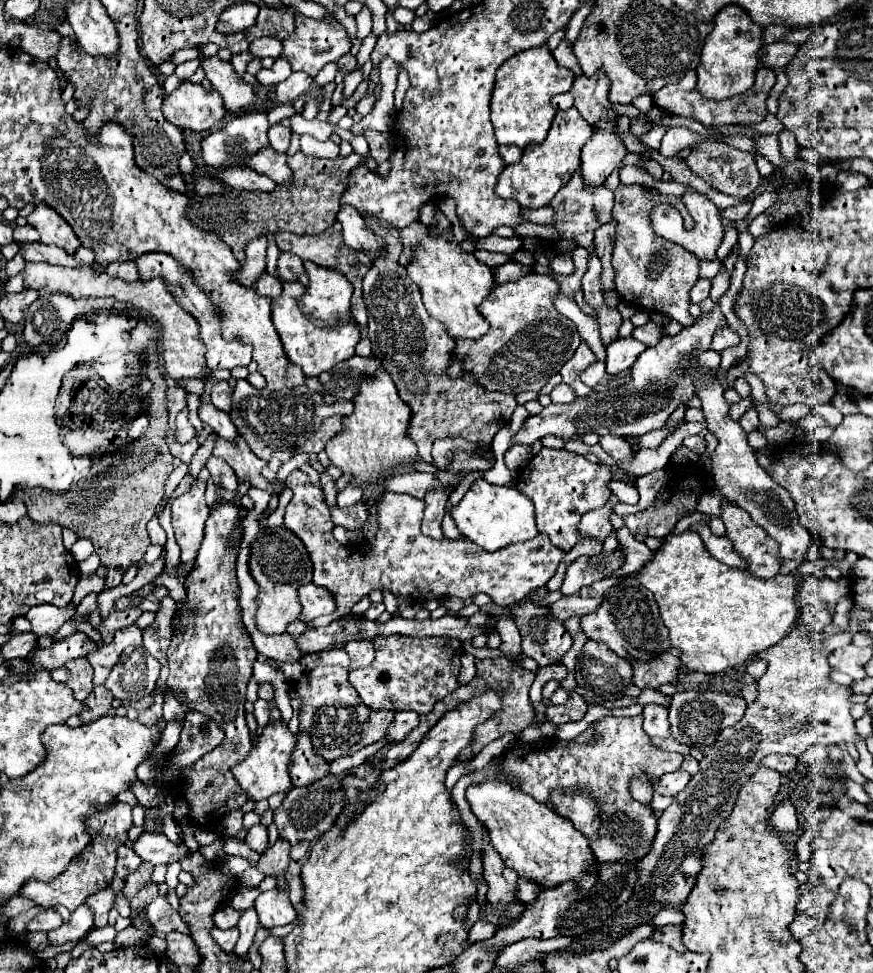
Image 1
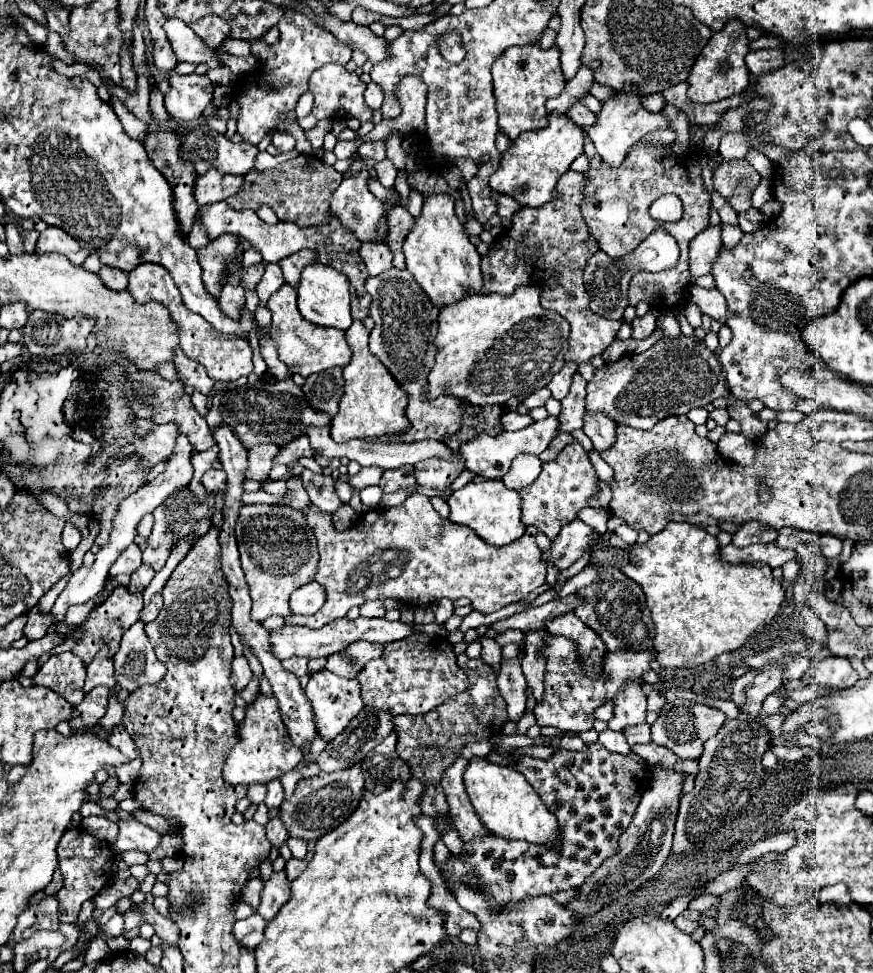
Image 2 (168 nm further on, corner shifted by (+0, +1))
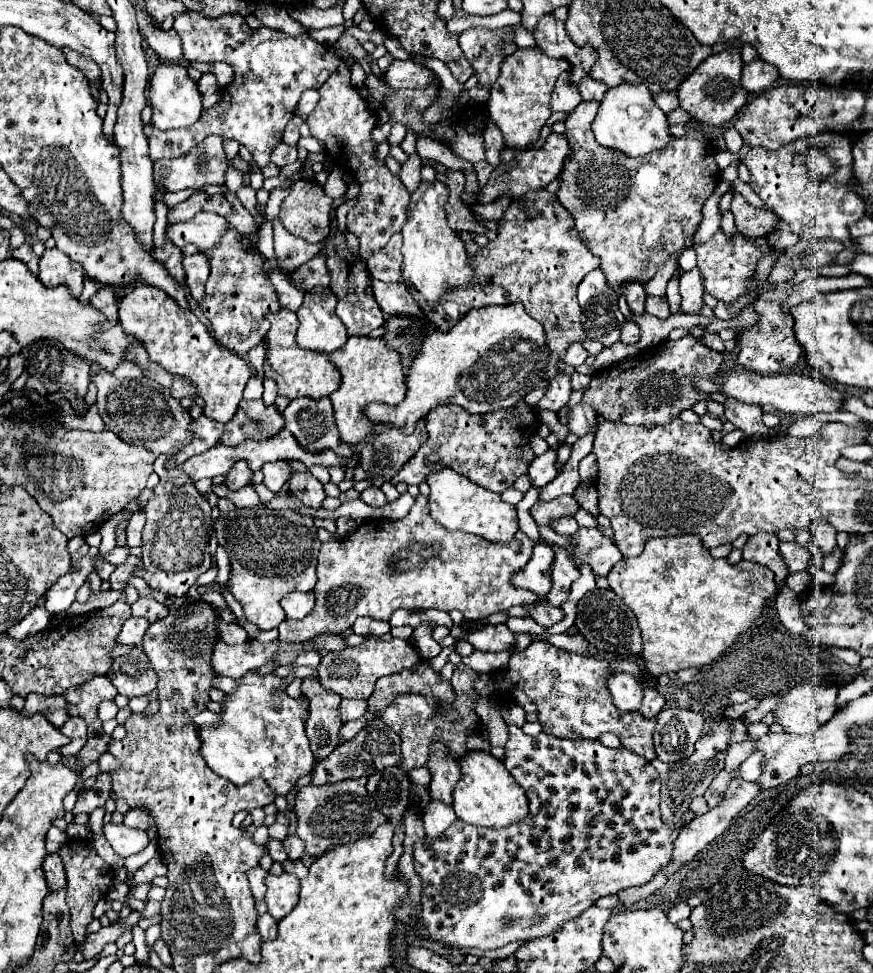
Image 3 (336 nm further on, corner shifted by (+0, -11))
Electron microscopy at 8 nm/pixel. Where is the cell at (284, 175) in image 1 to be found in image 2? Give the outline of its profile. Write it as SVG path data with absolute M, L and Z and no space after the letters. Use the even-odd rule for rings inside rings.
M200 125L182 139L182 155L194 163L198 175L204 175L210 167L222 173L246 175L256 167L258 147L244 141L232 143L208 125Z

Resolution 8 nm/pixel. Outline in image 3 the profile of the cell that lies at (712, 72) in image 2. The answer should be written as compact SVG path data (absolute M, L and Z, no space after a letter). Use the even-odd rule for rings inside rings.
M738 47L726 49L718 55L710 55L678 87L680 107L698 123L706 123L706 125L712 125L712 127L730 123L730 119L748 103L748 93L740 87L742 65L744 63L742 63Z

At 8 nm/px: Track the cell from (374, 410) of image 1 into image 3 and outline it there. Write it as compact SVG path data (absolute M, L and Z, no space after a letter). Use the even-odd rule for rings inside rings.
M356 335L356 337L348 337L344 347L340 347L340 351L334 351L330 355L330 361L336 365L336 369L342 375L340 387L330 395L340 439L344 443L354 445L354 443L364 441L374 431L374 425L362 413L362 409L368 403L376 401L376 403L386 403L386 405L398 405L404 399L406 383L404 383L400 355L388 349L382 337L372 339L372 337Z

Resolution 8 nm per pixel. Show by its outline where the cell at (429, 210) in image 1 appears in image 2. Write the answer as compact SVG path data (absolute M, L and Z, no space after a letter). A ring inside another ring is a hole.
M404 170L398 171L394 187L402 198L402 206L405 206L410 193L410 186L406 180L406 172Z

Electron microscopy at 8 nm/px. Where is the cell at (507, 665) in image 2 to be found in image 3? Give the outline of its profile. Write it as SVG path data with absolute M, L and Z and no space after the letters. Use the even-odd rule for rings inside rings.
M508 727L508 729L510 729L510 739L504 747L504 751L506 751L504 753L504 765L512 773L516 783L528 795L528 809L530 809L528 819L524 819L524 823L512 823L512 825L508 825L500 831L496 831L492 827L472 827L470 823L456 819L454 825L450 825L442 833L442 837L428 837L426 835L424 839L420 839L420 843L416 843L416 847L414 847L414 867L416 867L416 873L420 875L420 881L424 883L424 899L420 899L422 909L414 917L414 923L410 923L416 937L430 939L430 941L442 943L446 947L454 947L454 949L480 949L480 951L500 949L500 947L504 947L512 941L528 941L528 939L548 937L548 935L552 935L552 931L558 931L566 921L576 919L580 913L584 913L588 907L592 907L600 897L614 895L622 889L646 885L648 881L652 881L658 871L662 871L664 867L668 867L672 863L672 849L674 849L674 841L680 835L680 831L686 827L686 823L696 819L696 815L688 809L682 815L680 823L674 825L674 827L670 827L668 823L662 821L658 771L652 767L650 761L646 761L644 757L636 755L634 751L630 751L626 747L610 749L610 747L602 745L598 739L588 741L588 739L558 738L544 732L541 732L539 739L536 739L536 737L522 733L520 727Z

